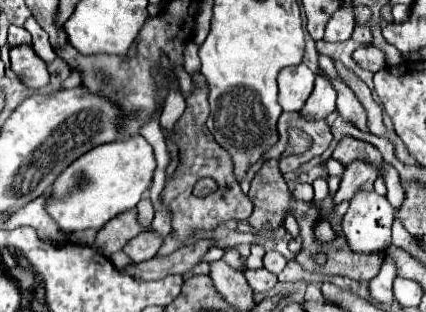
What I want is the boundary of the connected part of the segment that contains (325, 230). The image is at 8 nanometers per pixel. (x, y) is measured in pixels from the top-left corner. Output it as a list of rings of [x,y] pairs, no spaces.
[[[326,219],[316,221],[316,225],[314,225],[314,239],[318,243],[330,243],[330,241],[336,239],[336,233],[334,233],[334,229],[330,227],[330,223]]]

